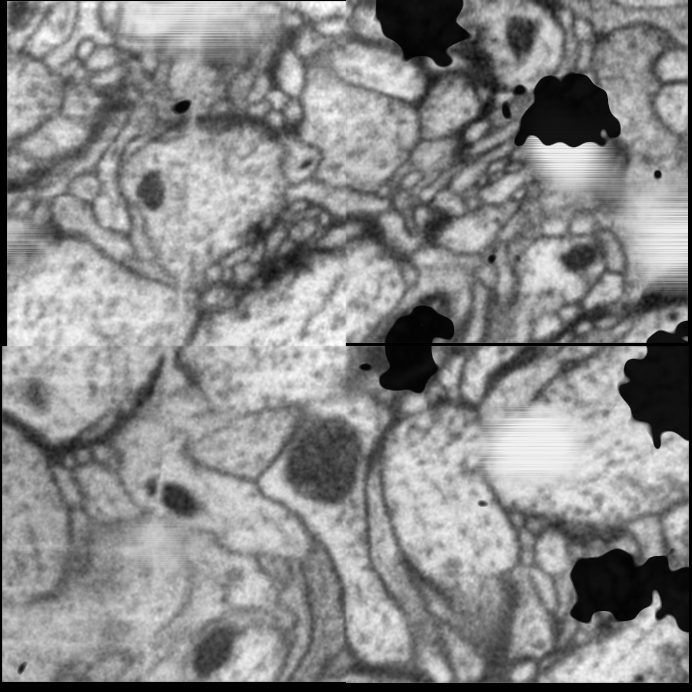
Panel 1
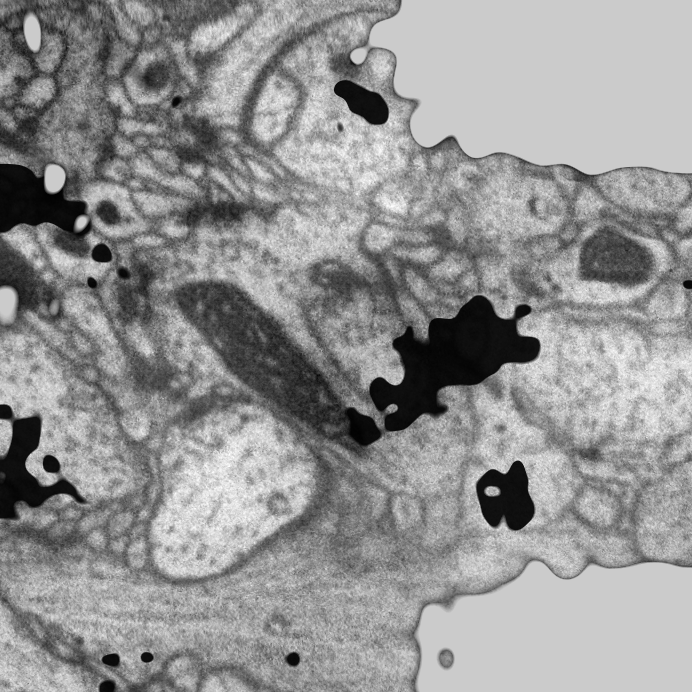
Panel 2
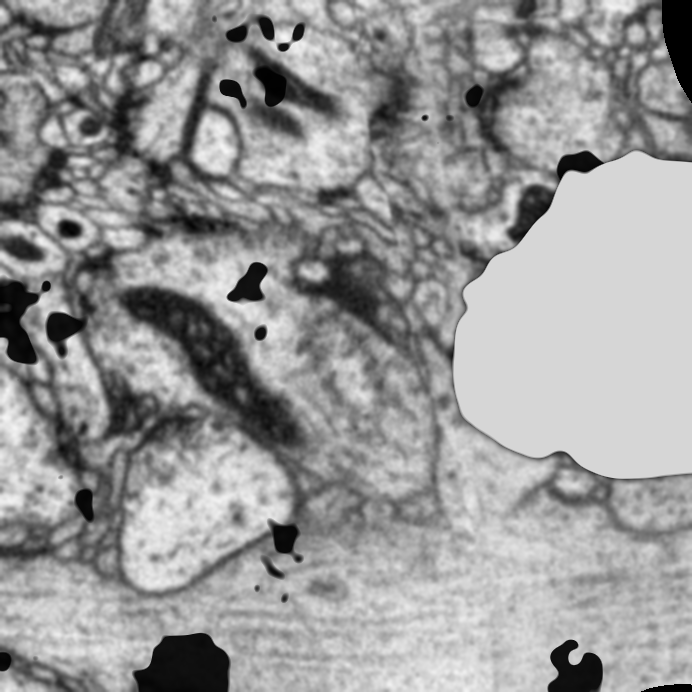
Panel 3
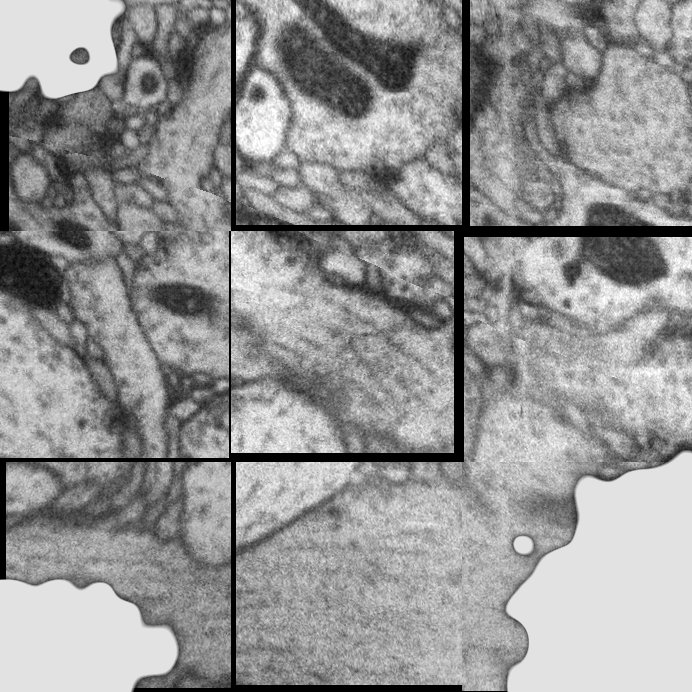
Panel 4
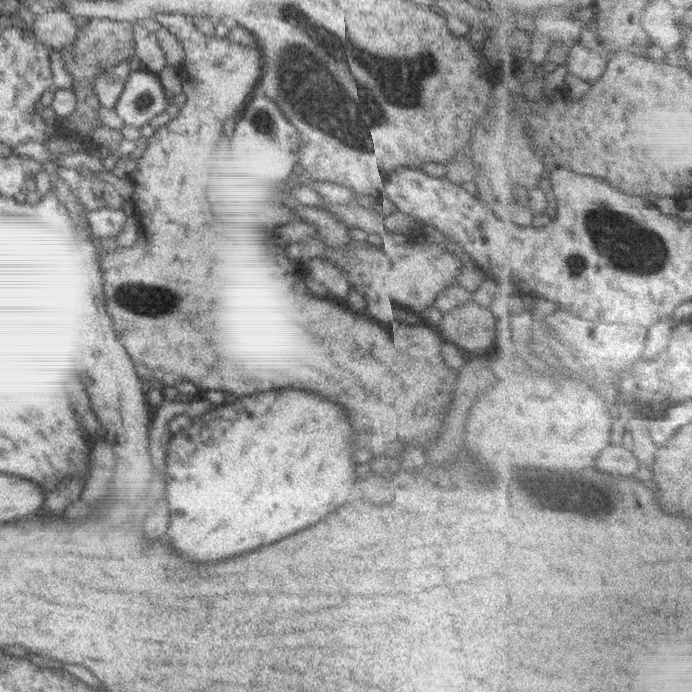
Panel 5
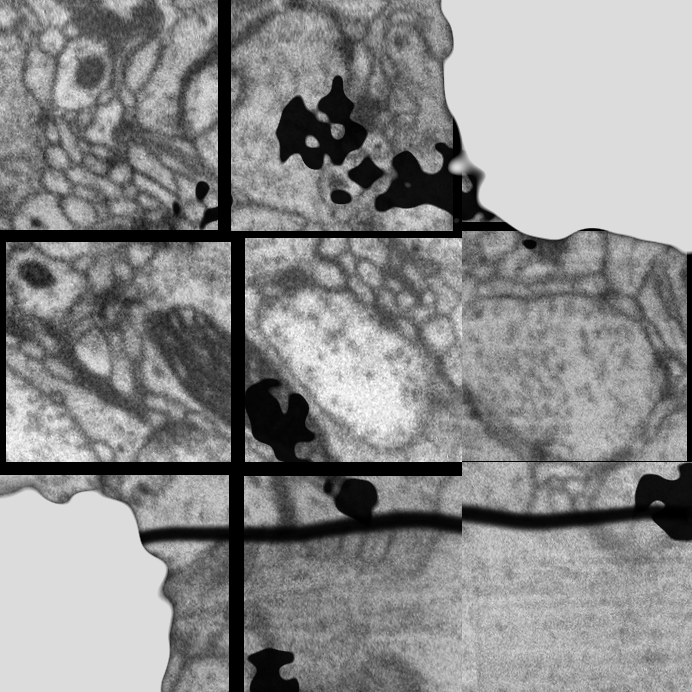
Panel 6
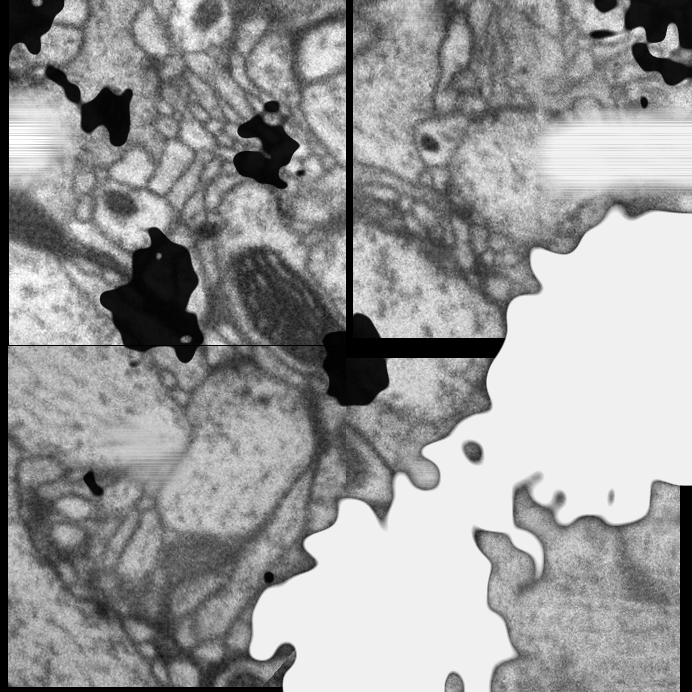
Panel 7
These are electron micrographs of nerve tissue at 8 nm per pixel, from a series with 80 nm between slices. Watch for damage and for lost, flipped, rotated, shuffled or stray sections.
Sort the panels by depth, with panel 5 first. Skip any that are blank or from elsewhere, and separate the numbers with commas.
5, 4, 3, 2, 6, 7, 1

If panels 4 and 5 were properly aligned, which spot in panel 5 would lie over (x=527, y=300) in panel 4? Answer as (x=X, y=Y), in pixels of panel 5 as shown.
(x=528, y=292)

